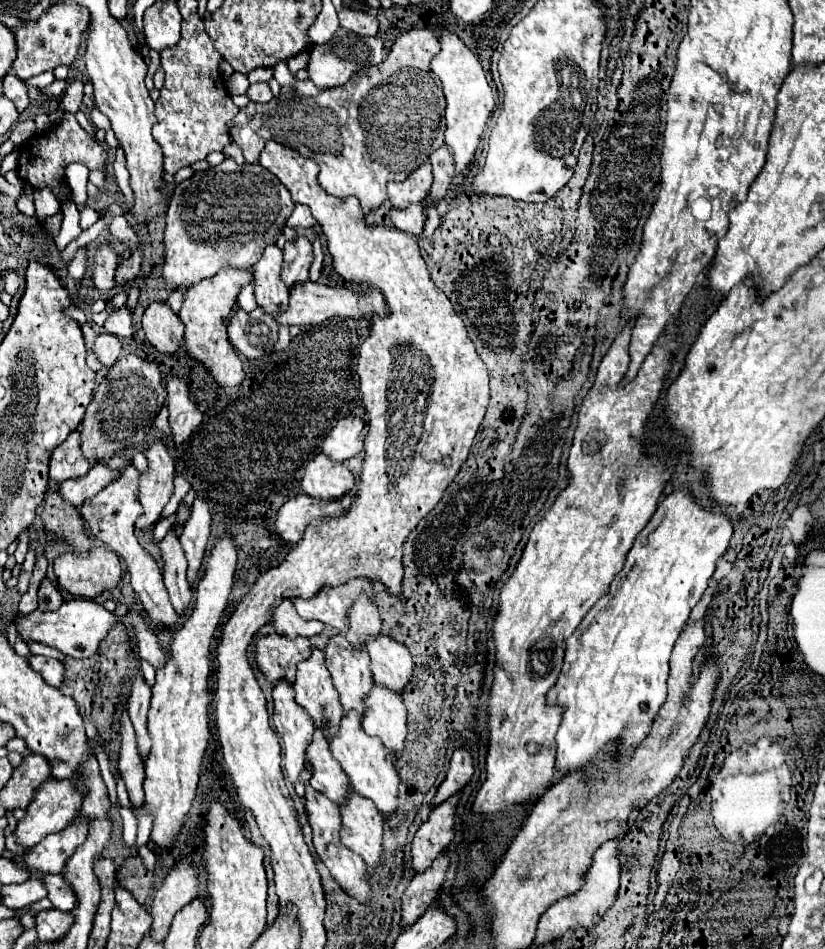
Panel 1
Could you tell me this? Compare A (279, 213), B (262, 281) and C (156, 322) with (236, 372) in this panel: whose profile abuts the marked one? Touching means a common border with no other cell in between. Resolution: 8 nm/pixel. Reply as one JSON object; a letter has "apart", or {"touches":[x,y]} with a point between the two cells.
{"A":{"touches":[216,273]},"B":{"touches":[253,275]},"C":{"touches":[184,328]}}

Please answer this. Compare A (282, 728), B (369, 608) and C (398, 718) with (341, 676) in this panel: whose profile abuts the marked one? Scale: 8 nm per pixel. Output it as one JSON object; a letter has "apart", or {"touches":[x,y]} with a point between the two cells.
{"A":"apart","B":{"touches":[351,644]},"C":{"touches":[365,701]}}

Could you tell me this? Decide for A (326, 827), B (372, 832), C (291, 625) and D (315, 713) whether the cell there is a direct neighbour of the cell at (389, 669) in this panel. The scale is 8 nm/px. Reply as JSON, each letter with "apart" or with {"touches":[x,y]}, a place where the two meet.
{"A":"apart","B":"apart","C":"apart","D":"apart"}

